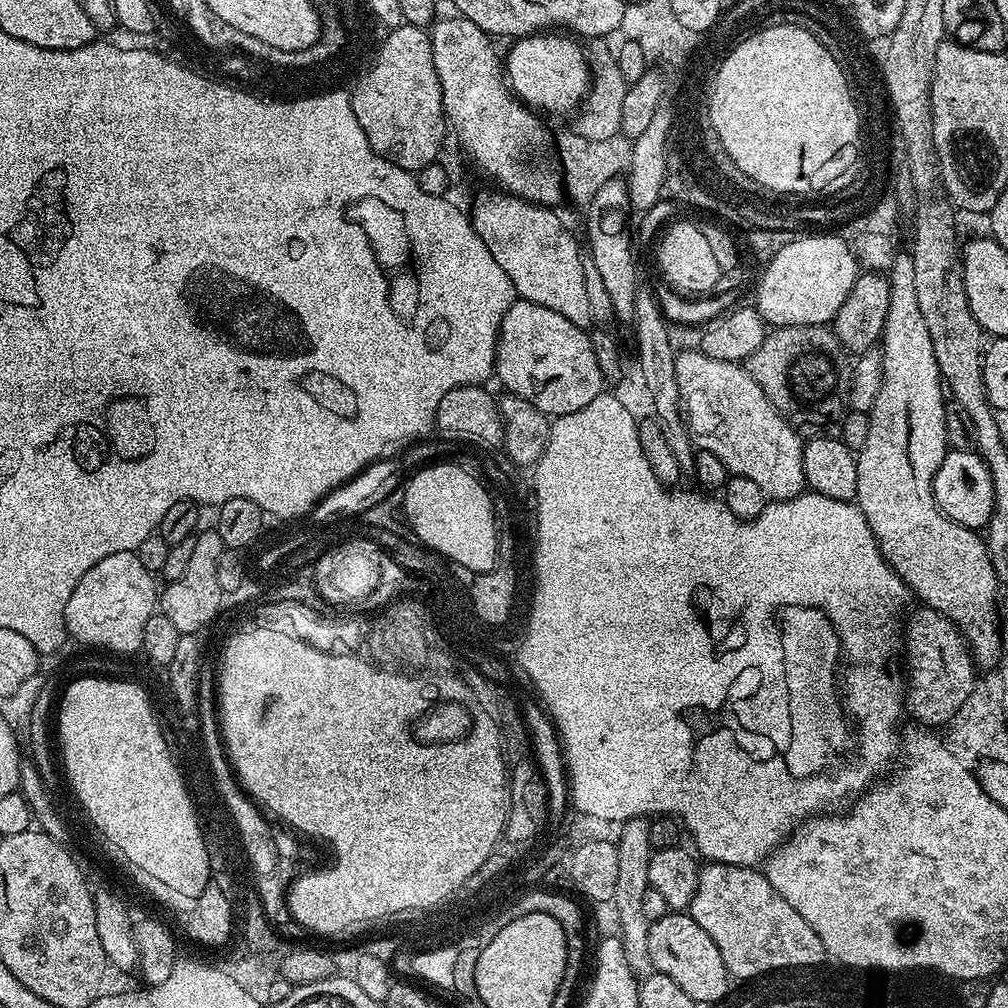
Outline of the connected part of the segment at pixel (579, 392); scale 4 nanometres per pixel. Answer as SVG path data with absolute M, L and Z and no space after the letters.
M519 298L513 300L500 323L494 376L500 379L505 393L526 398L530 406L538 406L549 418L590 406L606 384L598 358L594 358L592 337L585 329L562 318L562 314L554 314L554 310L546 310L546 306Z

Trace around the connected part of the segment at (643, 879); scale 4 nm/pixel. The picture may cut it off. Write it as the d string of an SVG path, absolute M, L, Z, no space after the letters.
M636 816L634 819L623 821L622 834L616 843L618 850L617 885L614 886L612 902L618 910L620 930L626 962L633 972L644 974L650 968L649 920L642 914L642 899L650 887L649 862L654 858L654 849L649 838L651 821L647 817Z

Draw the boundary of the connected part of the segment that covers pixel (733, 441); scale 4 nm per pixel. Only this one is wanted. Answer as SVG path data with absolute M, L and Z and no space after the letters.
M693 350L675 357L675 370L682 408L686 413L688 433L699 451L722 458L731 475L751 478L753 482L758 482L759 488L764 491L769 501L789 500L805 491L802 474L805 441L800 440L801 433L768 401L762 386L754 382L747 367L739 363L718 362L718 358L710 358L705 352Z

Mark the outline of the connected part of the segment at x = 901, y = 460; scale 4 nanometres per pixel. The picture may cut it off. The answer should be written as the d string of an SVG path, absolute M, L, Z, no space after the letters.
M897 251L893 258L893 264L886 272L888 285L890 286L890 308L886 310L886 320L884 322L884 334L878 341L878 351L882 362L882 382L878 390L878 398L874 398L874 406L869 410L868 421L870 430L866 434L866 446L862 446L856 452L856 465L858 466L858 494L854 503L862 510L866 522L876 539L876 545L886 558L886 562L891 568L903 578L908 586L908 591L913 597L920 599L921 605L930 607L936 612L942 613L950 623L956 625L956 629L962 633L968 641L973 660L981 669L995 669L1000 663L1000 612L996 609L996 596L998 597L998 581L996 571L992 568L992 559L988 553L988 545L985 537L979 531L962 526L954 522L940 508L936 506L936 499L932 493L932 479L934 474L938 474L938 466L942 466L942 458L950 450L948 439L946 438L946 414L944 406L946 403L946 385L938 370L938 358L934 358L934 342L930 342L930 330L926 330L926 321L922 318L922 309L918 307L918 293L914 283L914 258L911 251Z

